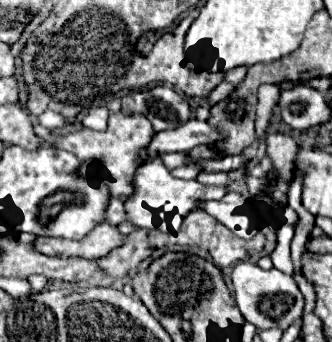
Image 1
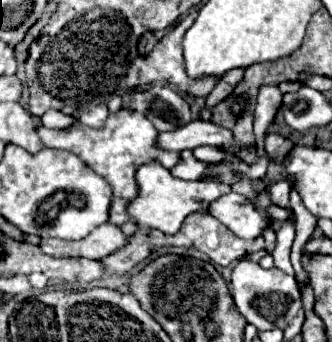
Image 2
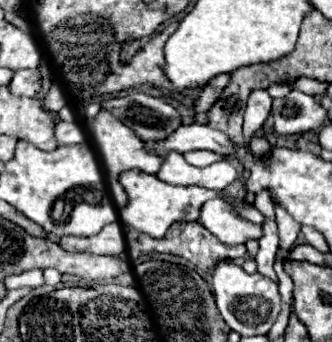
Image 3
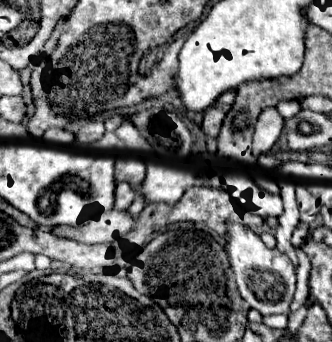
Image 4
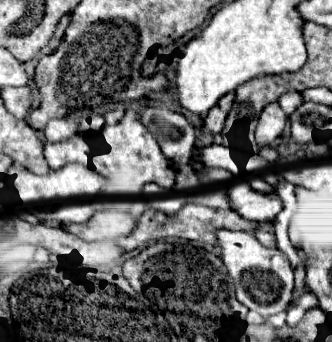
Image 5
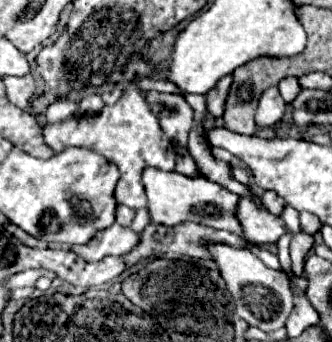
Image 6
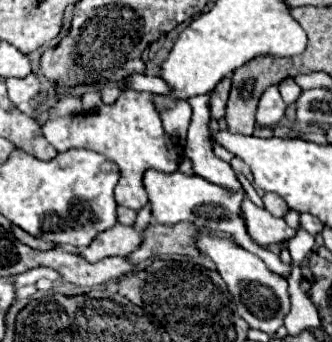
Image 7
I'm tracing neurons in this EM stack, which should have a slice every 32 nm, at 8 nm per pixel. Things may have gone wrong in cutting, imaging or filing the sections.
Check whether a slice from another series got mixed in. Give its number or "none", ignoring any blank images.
none

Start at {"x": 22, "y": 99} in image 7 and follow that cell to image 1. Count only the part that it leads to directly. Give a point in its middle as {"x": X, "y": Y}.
{"x": 5, "y": 91}

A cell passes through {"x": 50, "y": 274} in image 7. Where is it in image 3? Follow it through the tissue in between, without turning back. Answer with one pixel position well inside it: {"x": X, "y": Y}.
{"x": 35, "y": 278}

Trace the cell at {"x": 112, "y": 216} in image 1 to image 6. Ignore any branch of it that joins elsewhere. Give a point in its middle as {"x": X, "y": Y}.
{"x": 125, "y": 216}

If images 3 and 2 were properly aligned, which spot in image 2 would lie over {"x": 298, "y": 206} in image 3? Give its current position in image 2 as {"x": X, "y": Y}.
{"x": 315, "y": 200}

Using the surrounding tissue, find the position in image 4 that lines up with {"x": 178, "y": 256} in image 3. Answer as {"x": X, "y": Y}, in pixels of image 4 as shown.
{"x": 195, "y": 219}

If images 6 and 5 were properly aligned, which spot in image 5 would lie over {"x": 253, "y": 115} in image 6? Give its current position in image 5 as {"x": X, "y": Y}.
{"x": 254, "y": 132}

